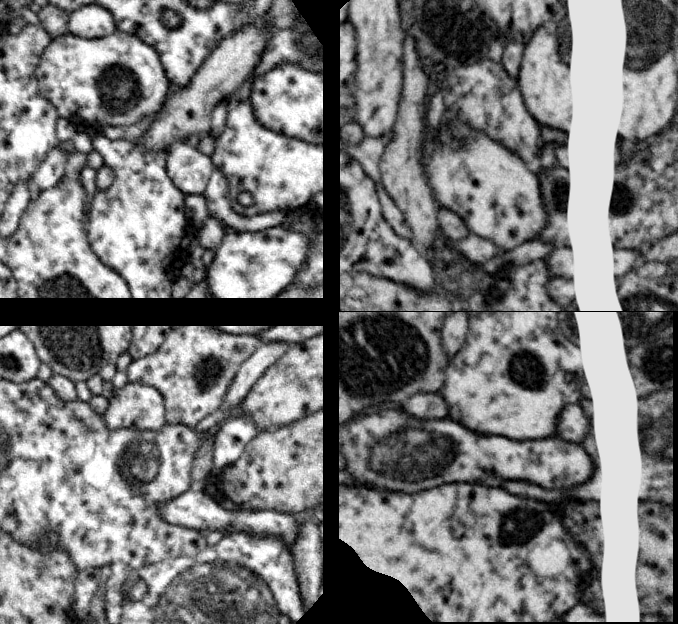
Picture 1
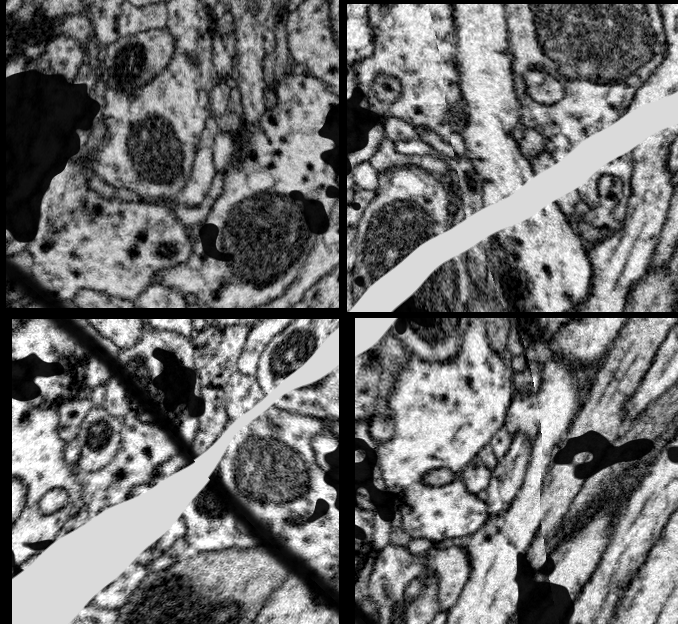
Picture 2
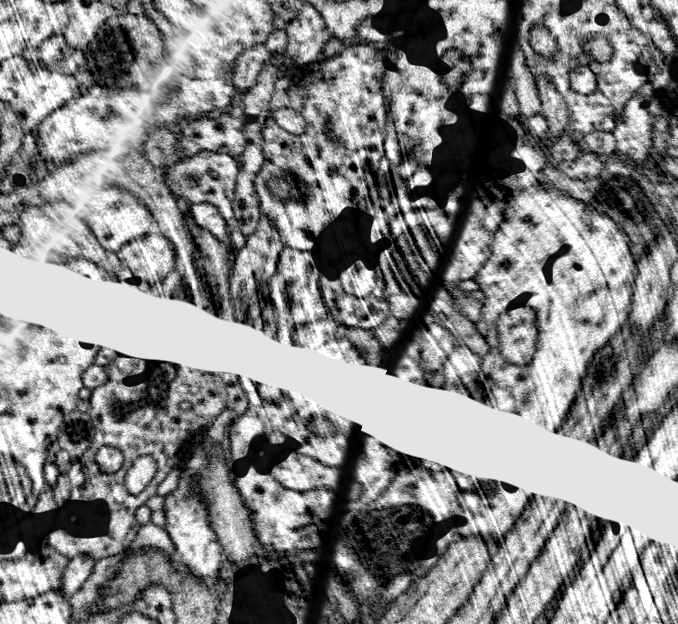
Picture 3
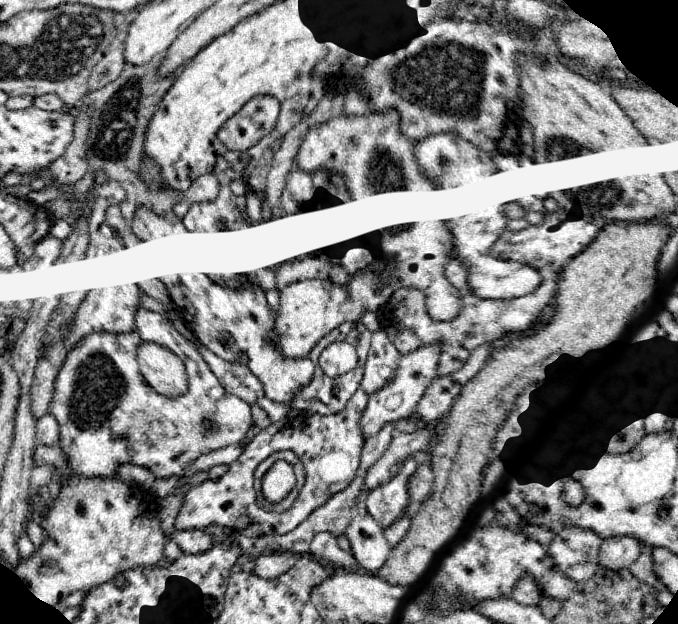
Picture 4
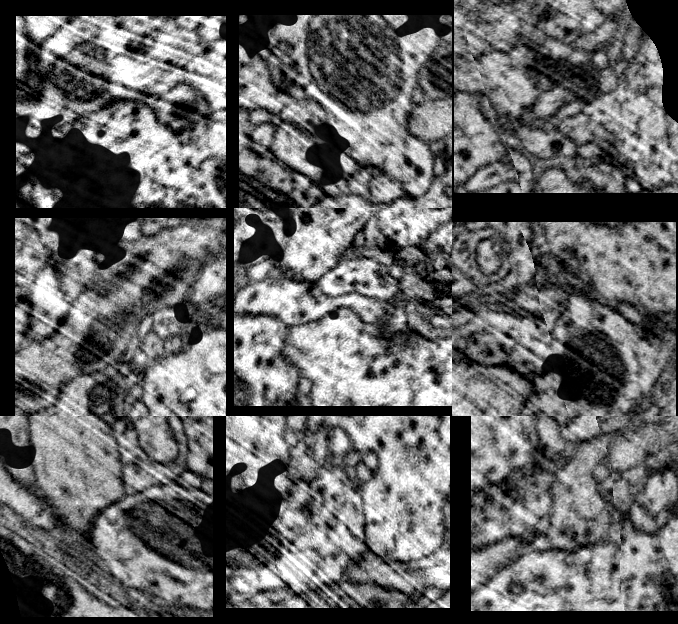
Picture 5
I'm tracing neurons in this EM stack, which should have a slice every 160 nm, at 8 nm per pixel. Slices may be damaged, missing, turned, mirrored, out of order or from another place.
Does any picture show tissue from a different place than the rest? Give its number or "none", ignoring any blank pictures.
1

